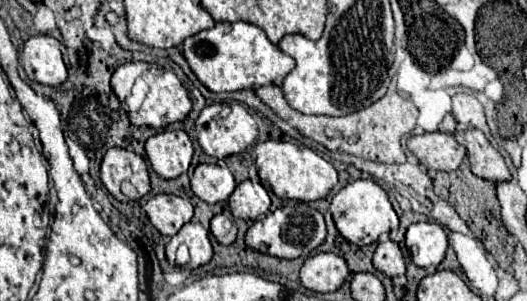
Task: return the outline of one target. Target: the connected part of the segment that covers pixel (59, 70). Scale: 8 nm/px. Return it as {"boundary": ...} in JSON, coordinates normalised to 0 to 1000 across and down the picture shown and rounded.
{"boundary":[[[97,116],[55,123],[36,203],[55,269],[70,269],[78,282],[116,282],[127,262],[116,143]]]}

